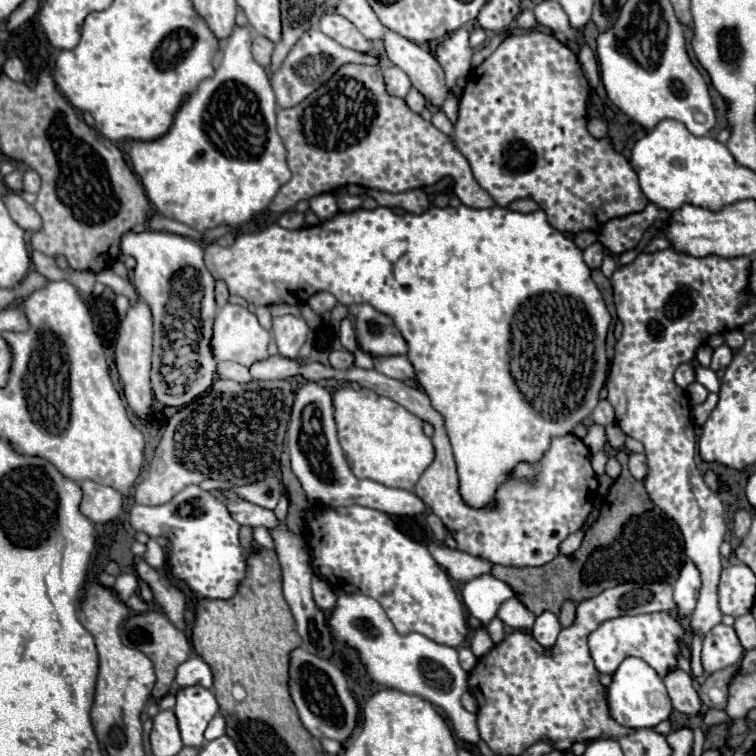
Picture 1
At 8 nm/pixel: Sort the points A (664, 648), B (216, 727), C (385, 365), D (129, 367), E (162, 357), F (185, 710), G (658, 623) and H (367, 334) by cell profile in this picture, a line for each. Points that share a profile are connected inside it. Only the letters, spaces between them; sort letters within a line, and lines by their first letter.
A G
B
C
D
E
F
H

